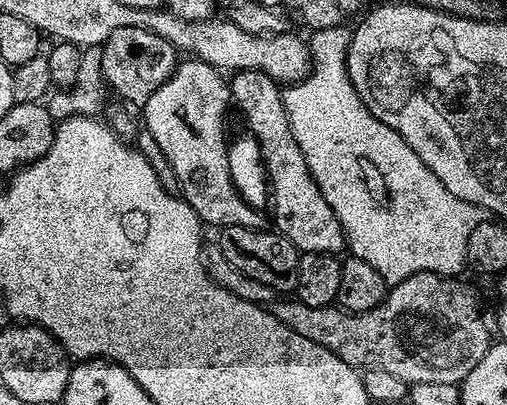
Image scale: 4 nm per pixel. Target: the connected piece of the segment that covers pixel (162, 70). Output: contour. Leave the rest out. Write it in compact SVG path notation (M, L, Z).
M121 27L121 31L113 31L109 39L102 44L104 55L100 59L103 79L106 88L116 93L128 106L146 105L149 95L157 91L169 79L177 64L177 51L161 35L147 31L141 27Z

